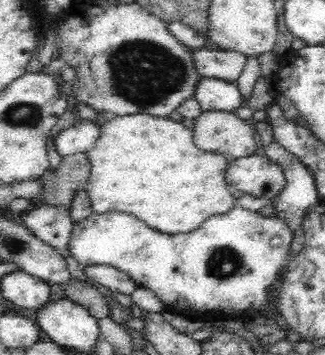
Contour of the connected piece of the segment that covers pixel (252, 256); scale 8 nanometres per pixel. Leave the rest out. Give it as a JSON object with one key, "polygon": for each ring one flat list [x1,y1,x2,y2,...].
{"polygon":[[237,205,234,209,231,209,231,212,211,216,208,221,205,221,205,223,201,225,200,229,197,229,192,233,173,236,159,233,158,230,147,226,141,219,130,215,130,213,123,213,118,210,112,210,107,213,97,213,94,211,93,215,89,215,87,219,74,223,67,247,69,254,72,256,70,262,74,268,91,265,107,265,113,267,114,269,127,274,127,276,138,286,145,287,145,289,151,289,151,291,153,291,153,293,155,293,162,301,164,309,188,313,190,315,196,315,197,317,202,317,206,313,211,313,212,317,223,315,229,316,229,318,233,320,245,320,246,316,252,317,258,315,273,318,275,313,278,317,281,317,282,313,281,308,279,307,279,299,281,299,283,279,285,279,290,264,292,263,291,259,293,259,293,257,291,257,291,242,293,241,293,238,294,231,292,231,292,228,282,218,275,217,274,215,265,217,265,215,261,215,259,211,250,211,249,209,244,209]]}

